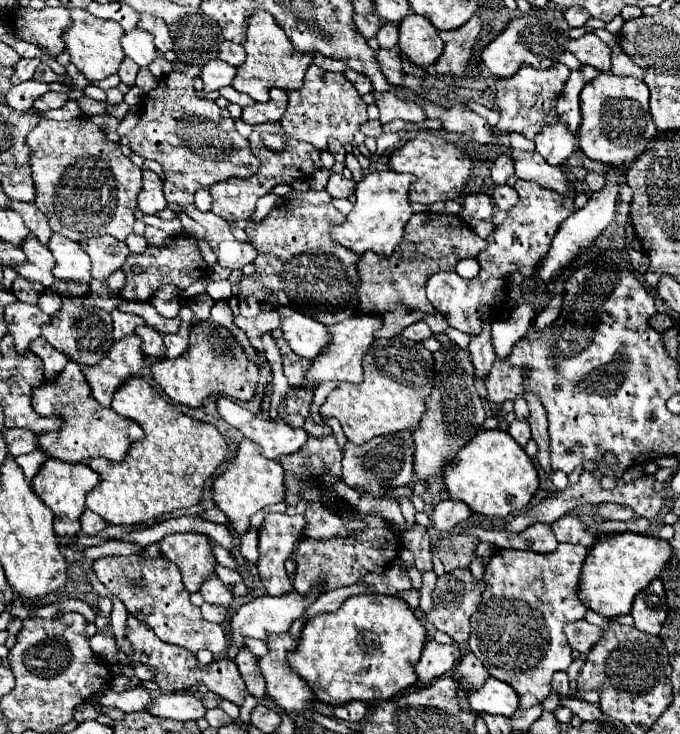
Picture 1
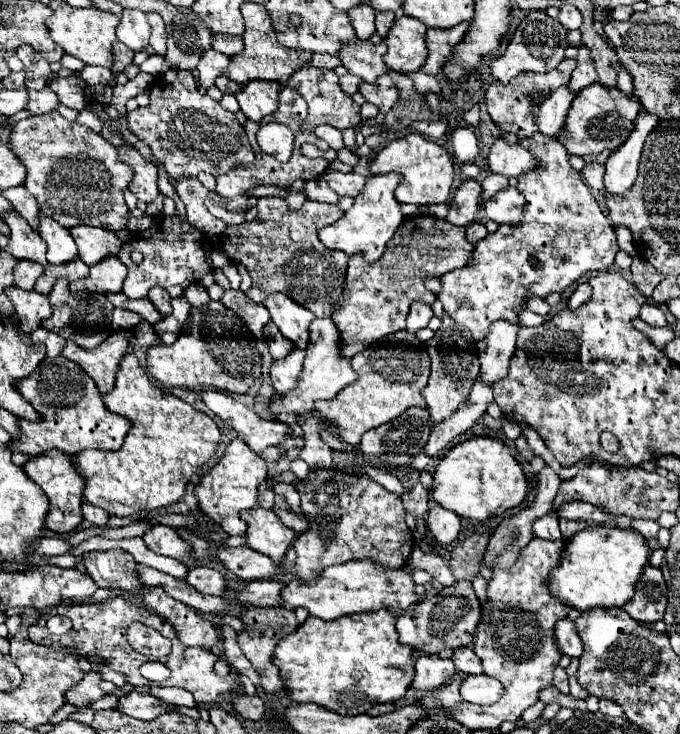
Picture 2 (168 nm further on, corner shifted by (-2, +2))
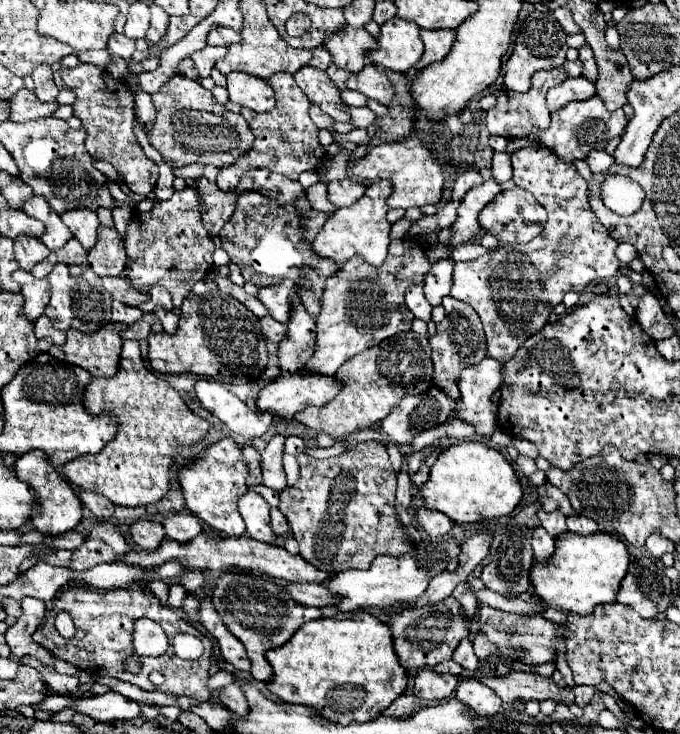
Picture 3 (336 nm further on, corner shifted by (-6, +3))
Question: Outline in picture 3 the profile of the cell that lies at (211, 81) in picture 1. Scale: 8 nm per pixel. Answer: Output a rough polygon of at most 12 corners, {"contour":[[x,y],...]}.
{"contour":[[205,46],[189,56],[199,72],[207,78],[215,60],[225,56],[225,46]]}

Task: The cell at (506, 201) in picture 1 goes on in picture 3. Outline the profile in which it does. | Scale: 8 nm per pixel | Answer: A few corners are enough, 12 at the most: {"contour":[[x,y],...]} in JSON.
{"contour":[[521,188],[499,192],[479,226],[501,244],[533,240],[545,208]]}

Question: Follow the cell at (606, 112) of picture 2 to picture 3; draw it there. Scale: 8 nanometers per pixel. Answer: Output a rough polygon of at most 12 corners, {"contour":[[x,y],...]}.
{"contour":[[597,96],[553,112],[543,144],[565,162],[625,132],[623,110],[609,112]]}

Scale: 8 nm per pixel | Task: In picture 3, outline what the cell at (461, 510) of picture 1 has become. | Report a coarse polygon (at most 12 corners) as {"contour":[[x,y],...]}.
{"contour":[[427,508],[413,514],[415,524],[429,536],[447,536],[453,522]]}

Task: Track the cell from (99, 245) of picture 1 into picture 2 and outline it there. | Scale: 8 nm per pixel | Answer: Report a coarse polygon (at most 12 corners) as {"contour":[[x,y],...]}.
{"contour":[[77,225],[71,235],[89,267],[127,245],[113,231]]}

